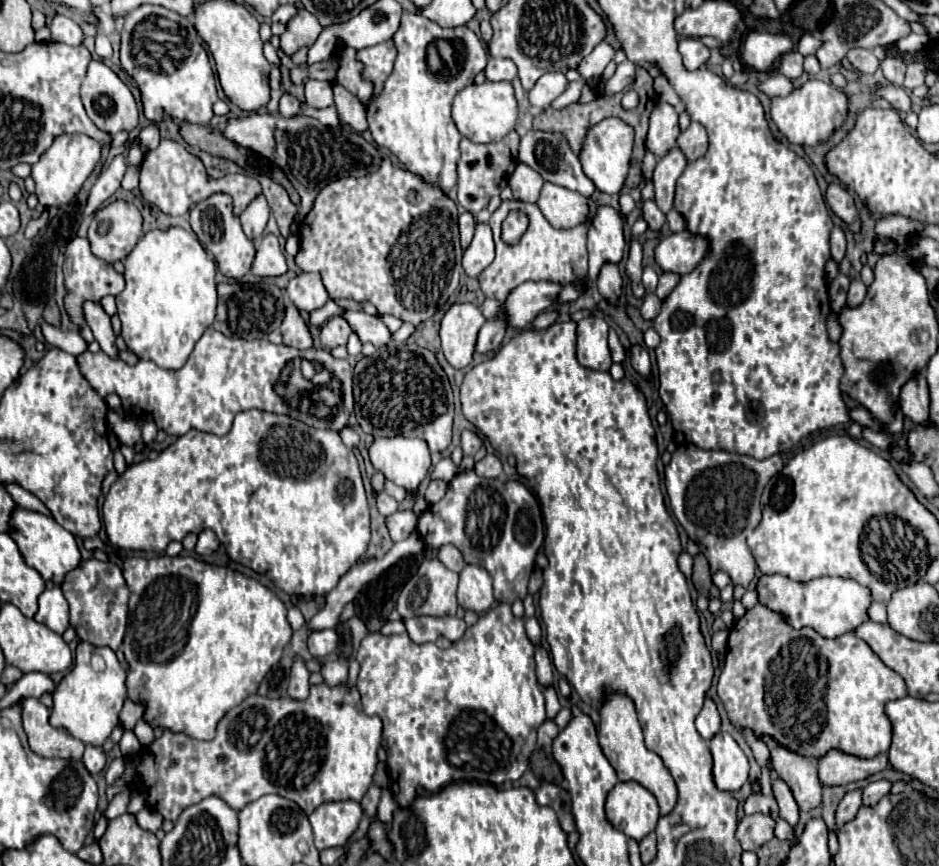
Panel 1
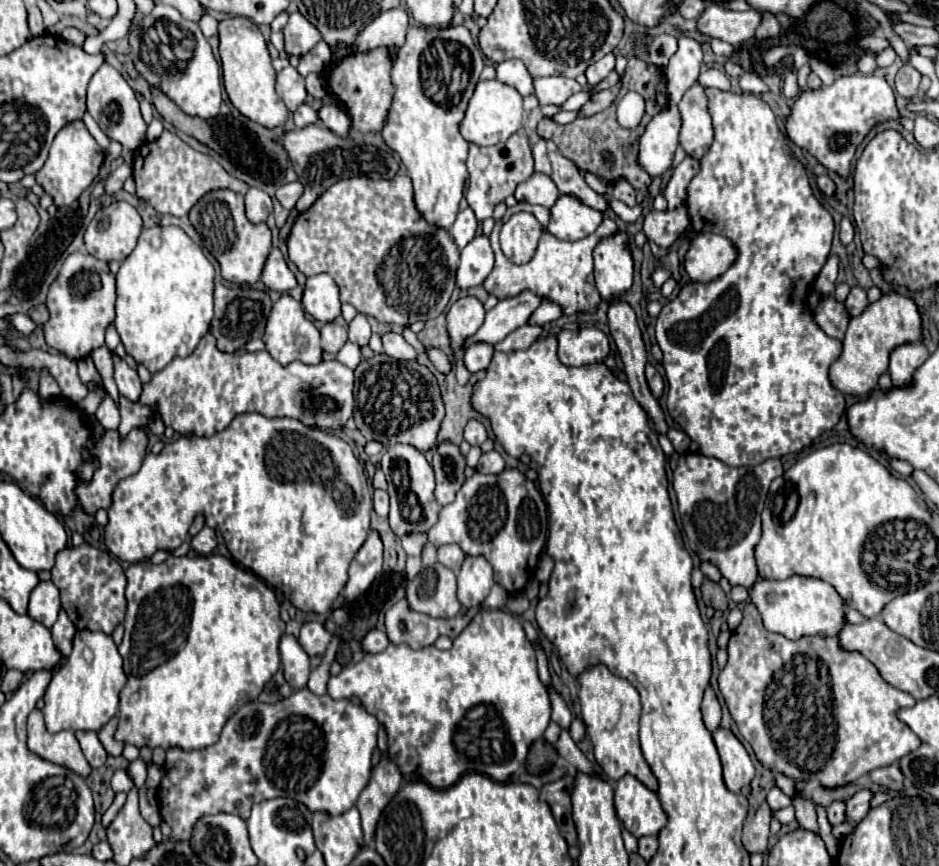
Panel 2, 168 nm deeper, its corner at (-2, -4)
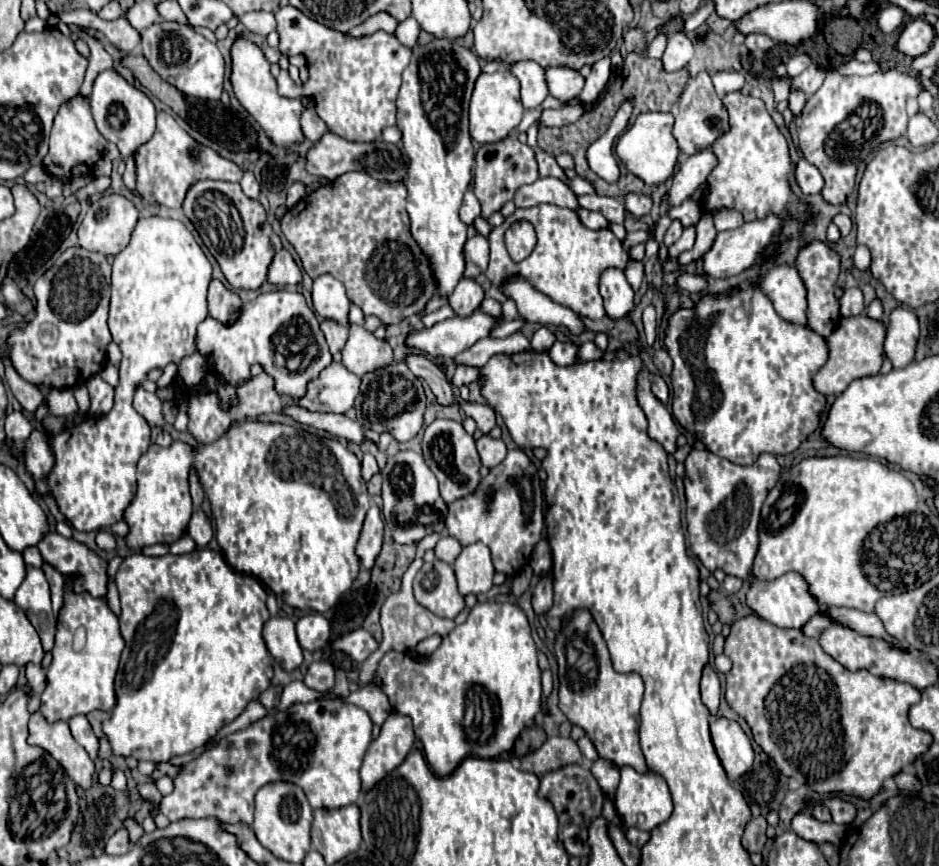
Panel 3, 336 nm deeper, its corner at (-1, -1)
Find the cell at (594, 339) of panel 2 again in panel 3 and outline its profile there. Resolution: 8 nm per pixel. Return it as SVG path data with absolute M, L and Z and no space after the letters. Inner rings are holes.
M555 342L553 348L549 350L549 356L551 360L557 364L557 366L571 366L575 364L577 360L577 346L575 344L569 344L569 342Z

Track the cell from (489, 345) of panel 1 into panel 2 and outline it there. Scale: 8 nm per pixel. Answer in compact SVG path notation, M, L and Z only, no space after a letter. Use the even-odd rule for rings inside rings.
M472 343L464 353L464 363L470 373L478 373L490 365L494 357L494 347L490 343Z

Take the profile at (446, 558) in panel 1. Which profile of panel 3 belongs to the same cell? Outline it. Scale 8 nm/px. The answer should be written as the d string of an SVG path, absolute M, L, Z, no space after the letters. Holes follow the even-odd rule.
M443 536L443 538L437 542L437 546L435 546L435 554L437 554L439 560L443 560L443 562L447 562L447 564L453 564L455 558L459 556L461 548L463 548L463 546L459 544L457 538L453 538L453 536Z

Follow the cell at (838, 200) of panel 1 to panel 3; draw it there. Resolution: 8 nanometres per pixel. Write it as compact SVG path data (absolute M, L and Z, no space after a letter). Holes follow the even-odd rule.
M799 158L797 166L795 166L795 180L803 194L817 194L823 188L823 176L805 158Z

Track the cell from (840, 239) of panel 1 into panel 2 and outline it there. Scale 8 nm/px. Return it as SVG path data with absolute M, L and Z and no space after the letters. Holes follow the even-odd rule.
M842 217L842 223L840 223L840 241L842 241L842 245L848 245L852 239L854 239L854 227L852 227L848 217Z

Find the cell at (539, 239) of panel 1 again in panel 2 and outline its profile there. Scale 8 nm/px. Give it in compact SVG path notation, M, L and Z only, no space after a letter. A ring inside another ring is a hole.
M518 203L516 207L510 207L506 211L506 215L496 221L494 229L492 229L492 235L490 235L490 243L492 243L492 249L494 249L494 255L496 255L496 263L494 263L494 269L490 271L490 275L486 277L484 281L484 289L490 293L490 295L496 295L498 299L506 299L506 297L514 297L518 295L520 291L524 289L530 289L534 291L538 297L544 297L544 299L550 299L550 301L556 301L558 305L564 305L564 313L566 315L572 315L572 313L580 313L580 311L596 311L598 303L600 303L600 293L596 291L594 287L594 275L592 275L592 249L596 247L596 241L600 241L600 237L608 237L612 233L616 233L616 223L608 217L602 219L602 223L598 225L598 229L584 237L584 239L578 239L578 241L562 241L558 237L554 237L552 233L546 231L546 225L548 225L548 209L542 207L542 205L528 205L528 203ZM516 211L528 211L532 213L534 217L538 217L540 225L544 227L542 231L542 237L540 237L540 243L536 247L536 253L534 257L526 263L526 265L516 265L512 263L500 249L500 243L498 243L498 233L500 233L500 227L504 225L504 221L516 213Z

